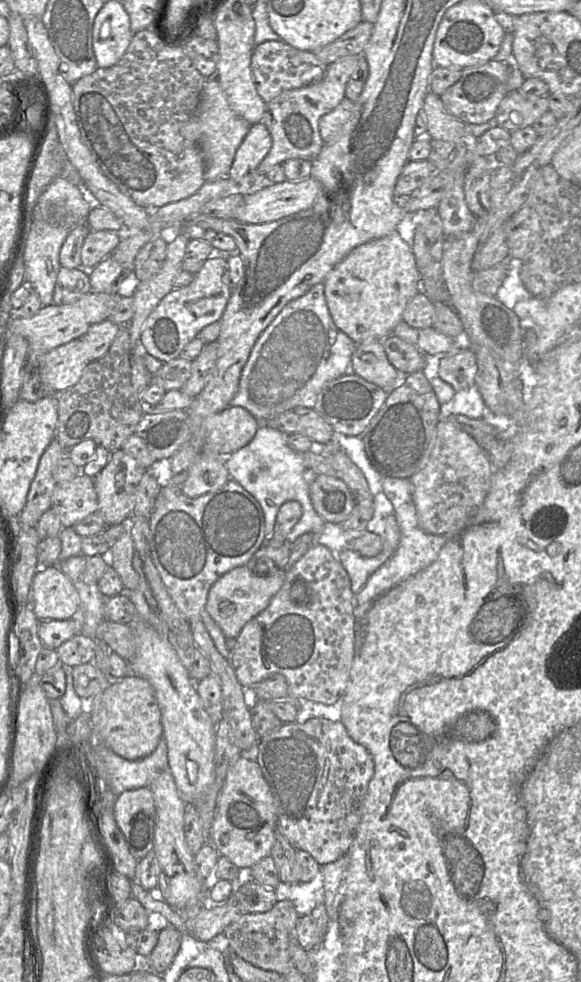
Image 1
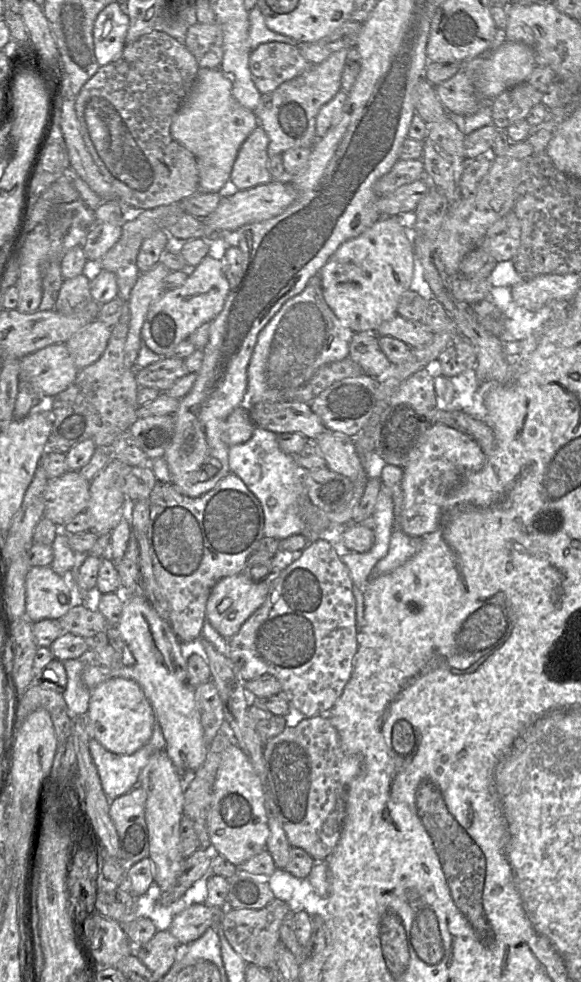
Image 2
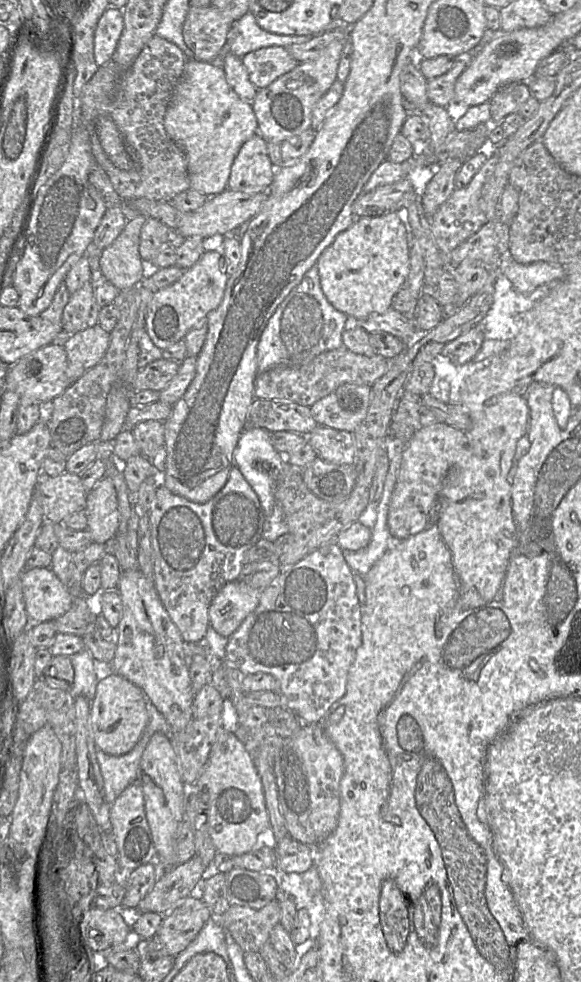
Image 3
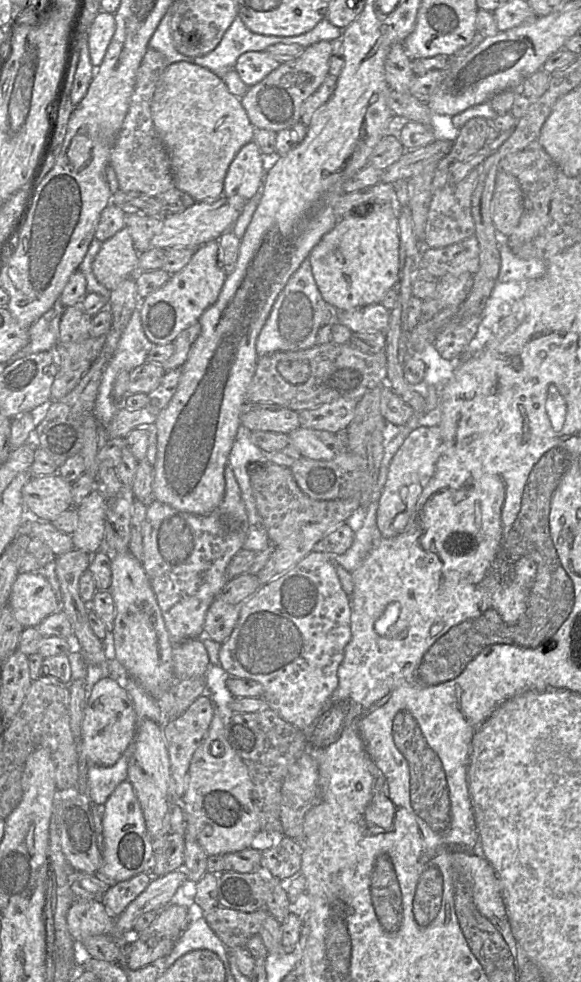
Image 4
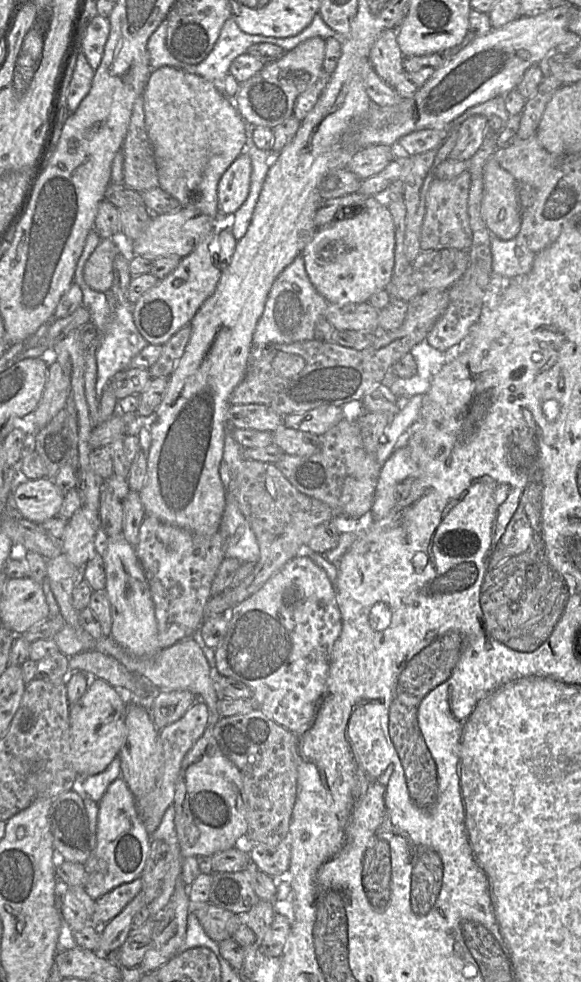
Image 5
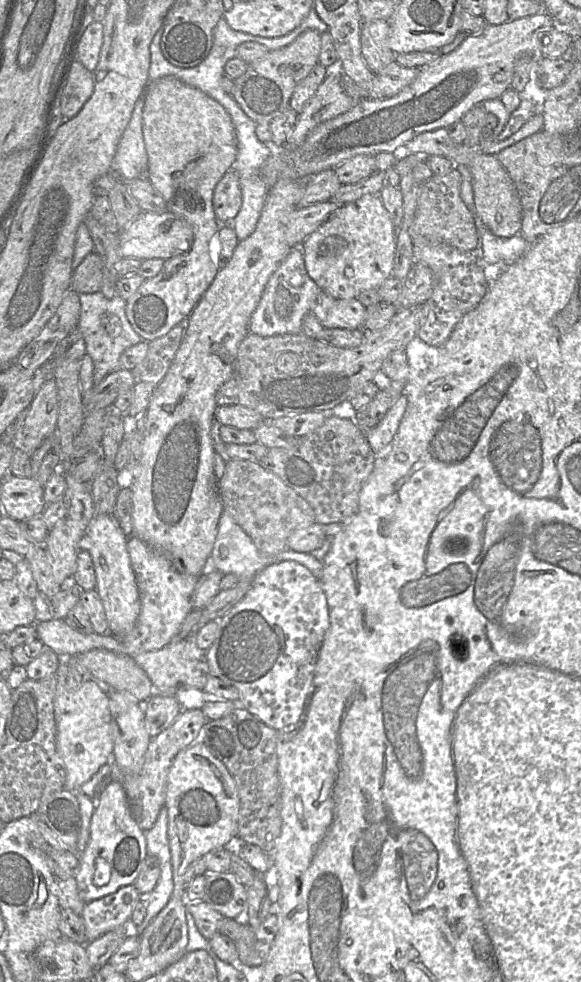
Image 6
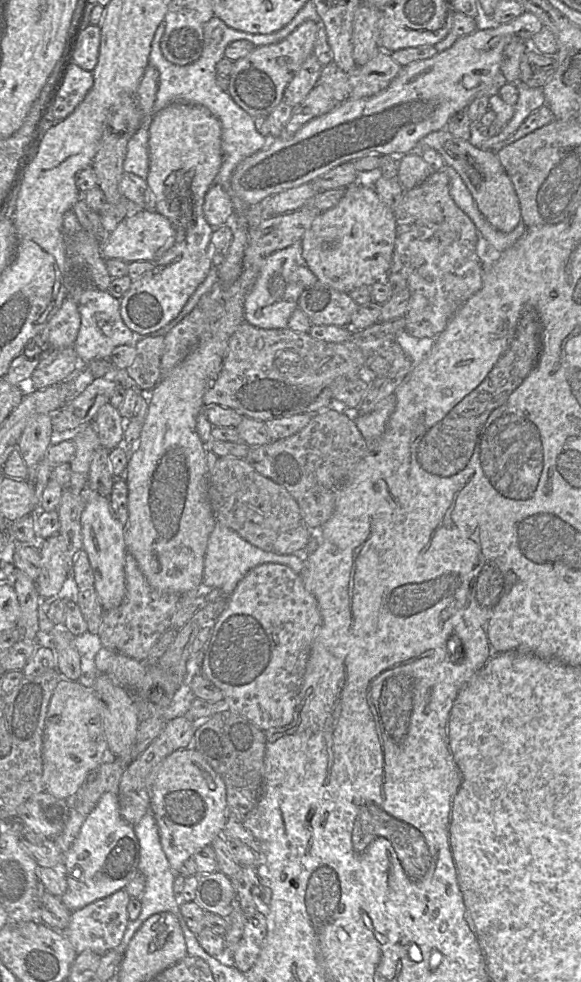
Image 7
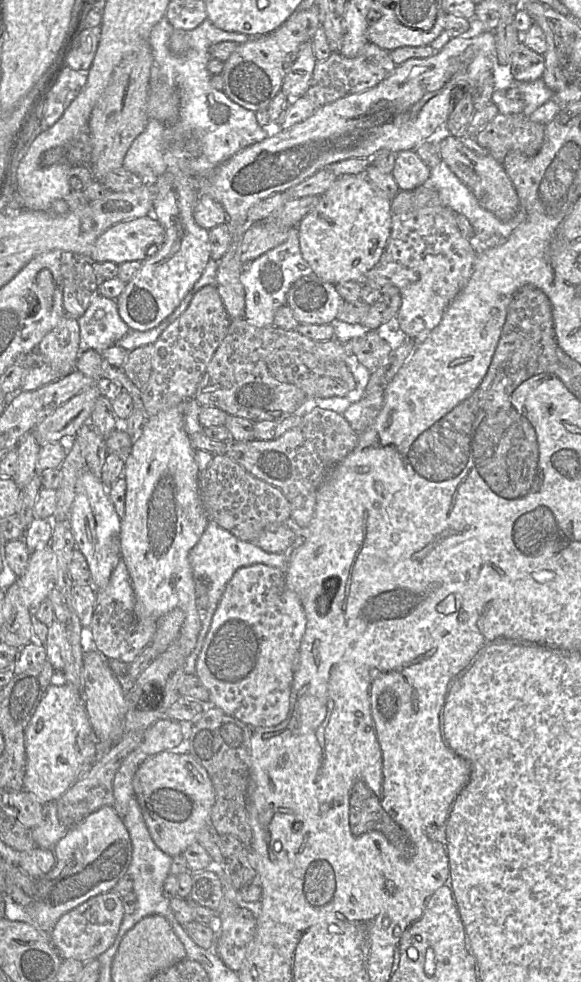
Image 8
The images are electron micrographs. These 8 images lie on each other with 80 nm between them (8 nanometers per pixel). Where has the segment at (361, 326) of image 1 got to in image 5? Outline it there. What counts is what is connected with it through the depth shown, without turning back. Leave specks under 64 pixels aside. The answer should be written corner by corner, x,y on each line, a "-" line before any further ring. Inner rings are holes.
383,194
369,196
362,204
344,207
340,210
344,218
318,229
302,250
309,279
328,303
367,302
372,294
384,290
392,280
395,226
387,202
381,198

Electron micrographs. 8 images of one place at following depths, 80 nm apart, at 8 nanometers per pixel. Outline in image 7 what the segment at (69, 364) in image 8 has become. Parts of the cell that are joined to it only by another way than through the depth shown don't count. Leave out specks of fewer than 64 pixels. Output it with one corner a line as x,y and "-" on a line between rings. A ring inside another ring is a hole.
66,298
58,312
39,334
53,348
74,346
81,325
78,304

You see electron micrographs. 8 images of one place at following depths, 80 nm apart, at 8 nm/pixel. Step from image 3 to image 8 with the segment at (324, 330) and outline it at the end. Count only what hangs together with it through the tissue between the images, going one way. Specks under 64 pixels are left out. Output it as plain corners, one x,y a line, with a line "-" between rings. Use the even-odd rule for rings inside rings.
289,227
286,240
248,264
240,276
245,292
244,319
260,328
273,326
275,312
287,304
287,294
291,286
300,278
311,274
313,270
300,250
298,227

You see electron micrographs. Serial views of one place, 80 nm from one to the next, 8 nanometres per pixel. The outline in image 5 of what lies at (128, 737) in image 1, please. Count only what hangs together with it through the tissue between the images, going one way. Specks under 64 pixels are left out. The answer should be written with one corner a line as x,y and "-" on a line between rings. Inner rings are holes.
97,678
83,696
69,707
71,762
79,778
102,772
126,740
127,703
121,693
107,681

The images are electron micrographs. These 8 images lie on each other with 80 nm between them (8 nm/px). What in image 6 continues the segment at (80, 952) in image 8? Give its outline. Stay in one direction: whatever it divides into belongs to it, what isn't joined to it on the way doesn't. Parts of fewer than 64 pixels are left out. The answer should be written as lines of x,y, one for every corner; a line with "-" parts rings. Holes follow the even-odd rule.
131,884
121,887
113,894
87,902
80,914
87,941
93,942
107,932
126,926
141,896

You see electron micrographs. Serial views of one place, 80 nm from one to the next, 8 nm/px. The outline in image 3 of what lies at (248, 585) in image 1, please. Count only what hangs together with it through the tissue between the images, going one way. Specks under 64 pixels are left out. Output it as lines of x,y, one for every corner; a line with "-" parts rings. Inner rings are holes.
233,581
226,583
210,603
209,626
220,636
229,639
256,608
261,591
248,586
238,586

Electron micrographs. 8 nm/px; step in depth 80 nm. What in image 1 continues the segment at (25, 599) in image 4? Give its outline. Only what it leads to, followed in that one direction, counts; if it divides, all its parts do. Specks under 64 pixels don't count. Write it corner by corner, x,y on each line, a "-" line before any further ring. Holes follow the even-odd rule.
58,565
40,566
31,582
30,606
39,621
67,620
77,617
81,600

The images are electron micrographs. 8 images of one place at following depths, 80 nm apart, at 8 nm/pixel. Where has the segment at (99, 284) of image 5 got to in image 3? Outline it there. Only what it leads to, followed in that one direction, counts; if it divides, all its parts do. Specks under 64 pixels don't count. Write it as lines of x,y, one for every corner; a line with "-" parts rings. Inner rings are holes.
135,214
120,235
100,254
99,267
106,281
119,291
138,287
148,273
139,255
140,232
147,218

